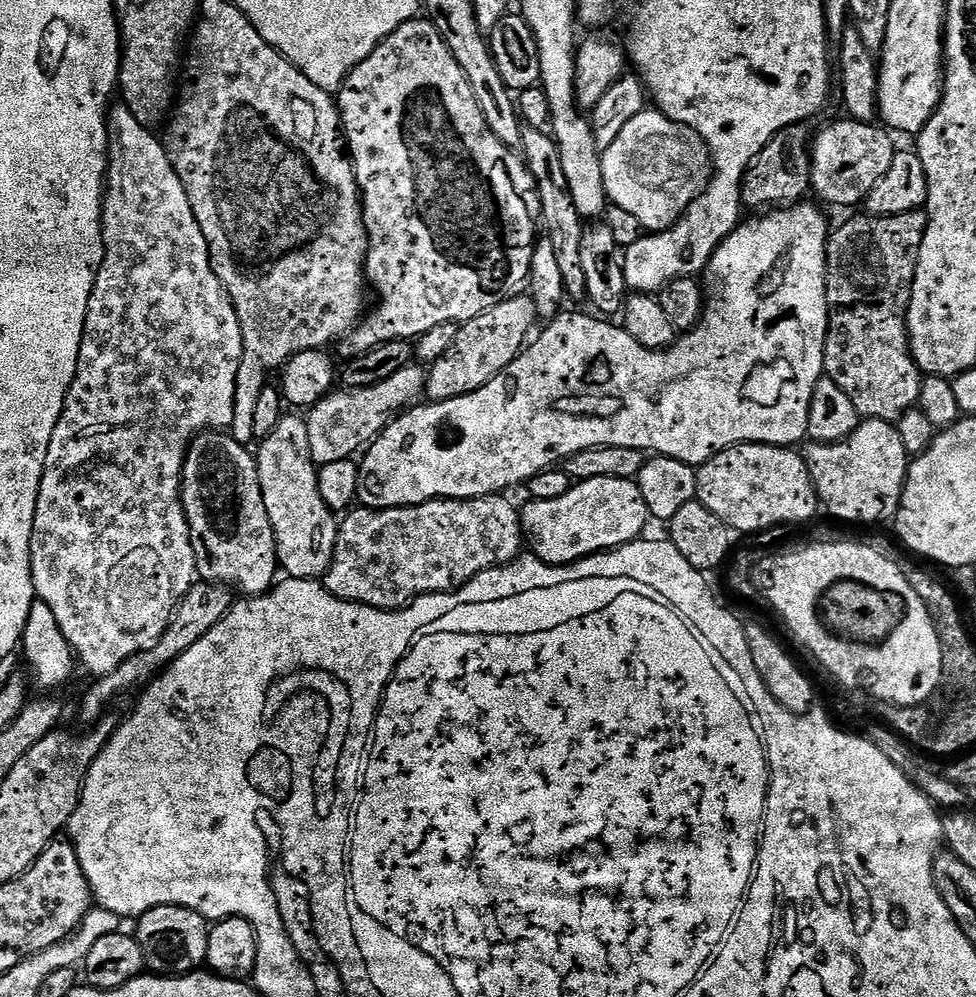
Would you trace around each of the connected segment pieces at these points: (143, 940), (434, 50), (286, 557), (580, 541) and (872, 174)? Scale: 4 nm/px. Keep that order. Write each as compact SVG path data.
M159 904L146 910L135 921L134 935L142 946L147 967L162 976L185 976L205 967L208 959L210 922L198 910L186 906Z
M427 18L408 20L394 34L390 34L374 51L350 74L340 85L334 96L336 106L340 109L340 126L343 139L346 141L346 152L352 161L352 169L360 187L360 203L364 205L364 225L368 231L368 256L364 259L364 275L367 283L376 291L377 304L371 305L370 311L356 325L355 329L339 341L338 349L347 358L355 358L395 340L415 341L416 336L424 336L443 324L455 325L457 322L478 318L486 310L498 306L517 291L516 288L525 283L532 269L532 259L538 233L532 221L532 212L526 201L520 197L516 189L516 180L512 177L512 168L508 165L510 150L498 139L486 124L482 116L482 106L478 106L478 98L474 98L474 90L470 90L470 82L458 66L454 54L450 54L450 46L438 34L438 30Z
M285 414L278 426L274 426L270 435L263 437L259 444L260 452L255 453L258 482L262 486L262 502L266 502L266 514L270 514L270 526L274 526L277 565L285 577L294 580L320 580L332 565L340 537L340 524L337 513L331 512L326 506L318 488L318 468L312 462L307 419L300 414Z
M590 478L573 483L572 488L562 498L549 500L529 499L525 508L519 509L520 525L524 528L524 539L531 555L537 556L547 564L573 564L585 556L594 556L598 552L608 552L620 548L631 540L639 540L645 535L644 527L650 524L648 507L638 490L635 480L622 478Z
M843 119L829 128L822 129L817 136L815 133L811 141L811 191L817 192L825 200L825 205L841 204L842 207L848 208L851 204L863 205L870 190L878 186L881 178L886 178L886 170L890 170L890 164L894 162L898 145L892 141L891 131L883 127L876 128L875 123L864 124L860 120Z

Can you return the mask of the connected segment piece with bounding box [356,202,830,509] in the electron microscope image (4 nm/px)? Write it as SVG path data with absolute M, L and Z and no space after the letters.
M797 202L791 206L781 206L775 210L765 211L763 214L756 214L753 220L745 219L739 224L730 235L718 246L718 250L708 263L708 267L702 273L702 291L704 297L704 315L696 327L691 328L689 332L683 333L677 339L676 343L663 350L647 348L642 346L642 342L634 342L634 338L630 338L630 334L623 330L617 332L608 332L607 319L587 316L584 312L568 312L561 311L560 315L555 319L547 321L544 333L540 337L533 339L531 343L525 347L520 353L520 357L514 362L510 362L510 366L506 366L506 370L502 370L502 374L498 374L490 382L486 382L486 386L482 386L478 390L474 390L465 396L458 398L450 398L449 400L441 400L439 402L424 402L421 408L412 406L403 414L396 417L371 444L367 445L366 451L363 453L364 460L359 461L360 477L358 478L358 490L356 491L356 499L365 508L405 508L411 504L425 504L431 500L473 500L479 496L494 496L497 494L507 493L507 488L516 488L527 485L529 480L534 479L540 472L559 465L560 460L567 461L569 458L575 457L576 453L582 450L590 450L591 448L601 448L602 446L630 446L631 448L641 448L646 454L655 454L658 456L669 456L670 458L678 458L678 462L686 462L693 466L704 464L710 458L714 458L722 450L733 448L735 444L774 444L777 446L796 446L796 443L802 441L808 434L808 419L810 418L810 402L814 398L814 390L818 386L818 382L824 376L824 343L826 342L826 334L828 333L828 237L830 235L830 227L828 228L828 220L824 217L825 209L823 207L815 208L809 202Z

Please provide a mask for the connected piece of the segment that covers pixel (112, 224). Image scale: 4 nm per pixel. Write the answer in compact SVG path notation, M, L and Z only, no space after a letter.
M123 102L113 103L112 106L113 108L111 109L109 107L106 112L106 123L108 126L108 170L104 186L104 203L100 213L102 238L104 239L104 261L102 262L102 266L96 271L94 290L90 294L90 306L86 310L86 326L84 327L82 346L78 354L78 370L74 374L74 382L66 394L66 402L64 403L62 414L58 418L58 426L54 426L54 434L50 438L50 446L46 454L46 466L44 467L42 482L38 490L38 506L34 510L34 530L30 538L30 570L32 571L32 585L36 591L36 599L39 603L50 606L50 611L54 613L54 619L58 622L58 626L62 630L66 642L72 648L75 659L79 663L81 660L84 663L85 670L93 672L93 677L96 678L118 670L118 666L122 666L122 662L126 662L126 658L130 658L134 654L145 652L154 647L166 634L166 630L172 621L172 615L176 613L176 607L184 601L184 595L191 590L193 584L197 583L198 573L196 570L196 555L194 554L194 546L192 545L192 535L186 522L184 504L180 500L180 475L184 469L184 456L188 453L188 446L192 443L196 435L205 430L231 429L232 423L234 422L234 386L238 378L238 366L242 362L242 354L244 353L244 347L242 346L242 326L238 322L238 314L234 310L232 300L222 286L218 274L214 274L214 266L210 262L210 254L206 246L206 238L202 234L202 226L198 226L198 218L194 218L194 210L190 206L190 198L186 198L186 190L182 186L182 180L178 178L178 174L174 174L174 166L170 166L170 158L166 154L161 137L155 131L143 128L138 122L138 118L134 118L134 114L130 114L130 110Z

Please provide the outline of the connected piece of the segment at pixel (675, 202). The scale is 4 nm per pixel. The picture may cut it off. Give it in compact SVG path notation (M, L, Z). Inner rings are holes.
M645 110L631 118L623 126L610 148L602 153L602 182L613 205L622 207L627 213L634 214L641 226L649 233L665 232L672 228L686 214L686 210L707 190L714 178L712 155L708 153L706 142L694 130L675 124L659 110Z

